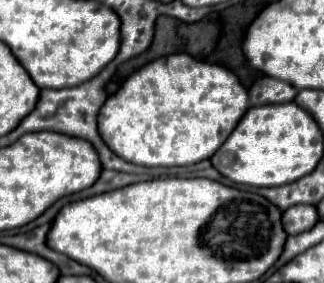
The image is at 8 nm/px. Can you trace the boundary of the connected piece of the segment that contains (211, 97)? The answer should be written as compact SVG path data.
M174 53L156 59L130 75L100 109L98 127L106 145L122 159L146 167L176 167L210 159L248 109L248 93L232 71L222 65L194 59L188 53Z

